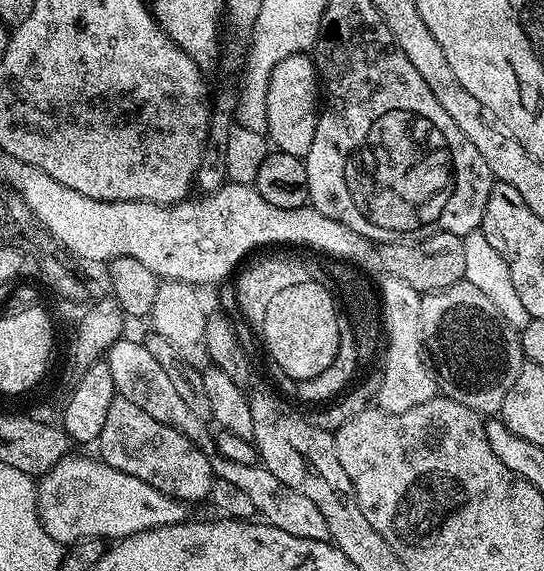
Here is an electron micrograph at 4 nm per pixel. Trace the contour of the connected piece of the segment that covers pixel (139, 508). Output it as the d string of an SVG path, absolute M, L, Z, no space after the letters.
M69 455L39 478L36 510L46 535L61 545L67 547L88 537L133 537L142 531L189 520L189 502L166 495L158 487L150 487L150 483L142 483L142 479L134 479L134 475L126 475L126 471L118 471L92 457Z

